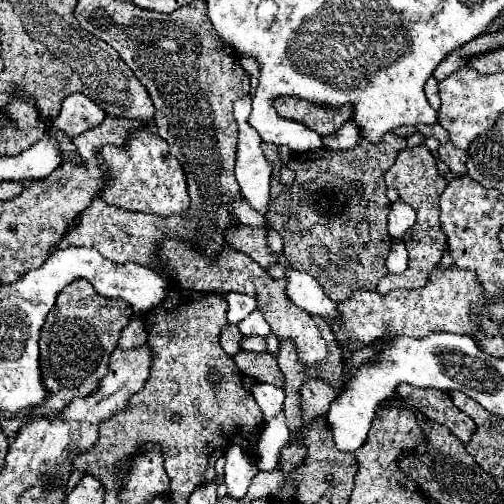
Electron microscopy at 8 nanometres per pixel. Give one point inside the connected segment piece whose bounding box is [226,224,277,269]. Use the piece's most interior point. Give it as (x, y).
(252, 241)

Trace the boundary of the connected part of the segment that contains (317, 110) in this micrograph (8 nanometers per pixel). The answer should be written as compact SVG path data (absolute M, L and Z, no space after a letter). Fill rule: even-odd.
M278 96L274 100L274 108L278 116L298 120L320 136L330 136L352 116L352 104L346 104L344 108L324 108L296 96Z

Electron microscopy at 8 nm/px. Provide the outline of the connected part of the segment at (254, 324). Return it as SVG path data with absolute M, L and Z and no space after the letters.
M254 310L252 314L248 314L242 322L238 322L238 328L242 334L258 334L262 338L268 338L270 336L270 328L268 328L268 322L264 320L262 312Z

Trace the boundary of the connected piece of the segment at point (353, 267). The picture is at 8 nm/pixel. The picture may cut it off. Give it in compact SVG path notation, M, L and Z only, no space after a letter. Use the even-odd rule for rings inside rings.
M386 132L380 144L358 144L352 150L344 152L328 152L320 148L316 152L294 154L294 160L282 162L276 144L262 142L262 150L266 158L272 162L272 188L270 188L270 208L268 220L284 238L284 254L292 268L308 272L318 280L324 294L334 300L348 300L356 290L376 290L378 280L388 274L386 256L392 246L392 238L386 230L386 214L390 210L390 200L386 196L384 174L394 164L400 150L406 148L406 140L396 136L394 132ZM288 168L296 174L296 182L292 186L284 186L280 182L280 170Z

